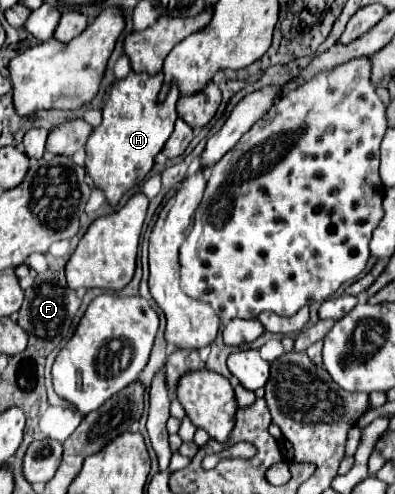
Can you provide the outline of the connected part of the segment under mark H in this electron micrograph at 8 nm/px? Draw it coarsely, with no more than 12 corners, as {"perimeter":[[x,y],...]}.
{"perimeter":[[128,73],[86,141],[106,199],[142,181],[168,141],[178,87]]}

